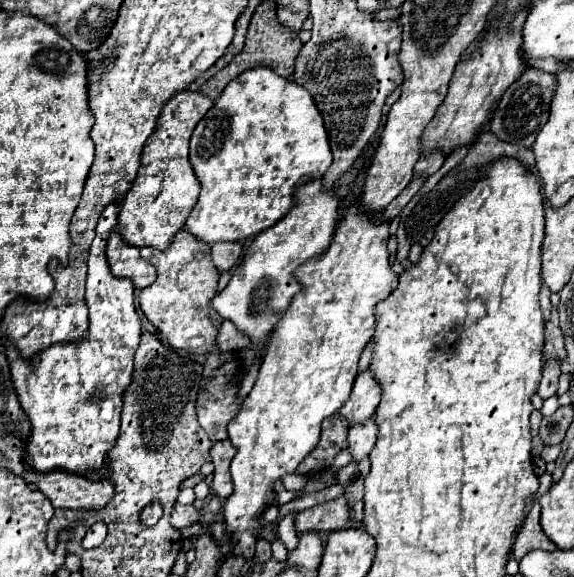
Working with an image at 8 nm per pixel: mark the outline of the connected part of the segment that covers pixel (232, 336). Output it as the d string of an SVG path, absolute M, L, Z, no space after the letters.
M223 322L217 336L217 348L221 352L231 352L231 350L241 350L245 346L249 346L249 338L243 332L239 332L233 322Z

